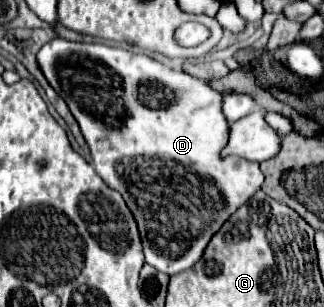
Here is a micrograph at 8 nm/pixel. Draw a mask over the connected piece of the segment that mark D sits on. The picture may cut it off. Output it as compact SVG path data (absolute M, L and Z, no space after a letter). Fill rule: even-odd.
M56 36L54 40L50 40L48 44L44 44L40 48L36 60L38 60L38 66L40 66L42 74L50 82L50 86L58 92L60 98L64 98L64 102L68 104L72 116L76 118L76 122L78 122L78 126L80 126L80 130L84 134L84 140L86 140L86 144L88 144L88 148L92 152L92 162L94 162L94 168L96 168L98 176L108 186L112 186L114 190L118 190L122 194L124 202L128 204L130 212L134 214L134 220L136 220L138 232L140 232L140 240L142 240L142 248L144 248L144 256L146 256L146 264L154 266L156 270L164 272L168 276L192 268L202 258L204 248L206 248L208 240L212 238L212 234L216 234L216 230L220 230L220 226L226 222L226 218L230 218L230 214L234 210L238 210L238 206L242 206L242 202L246 202L250 196L254 196L254 192L260 190L260 186L262 186L262 172L260 172L256 162L248 162L244 158L234 158L234 156L224 158L220 154L222 146L226 144L226 130L228 130L228 122L220 112L222 94L212 90L204 80L196 80L196 78L192 78L192 76L188 76L184 72L172 70L172 68L152 60L146 54L134 54L134 52L128 52L128 50L122 50L122 48L110 48L106 44L78 44L78 42L70 42L66 38ZM92 102L102 102L100 106L104 106L104 108L94 114ZM108 114L120 114L120 126L108 126Z

